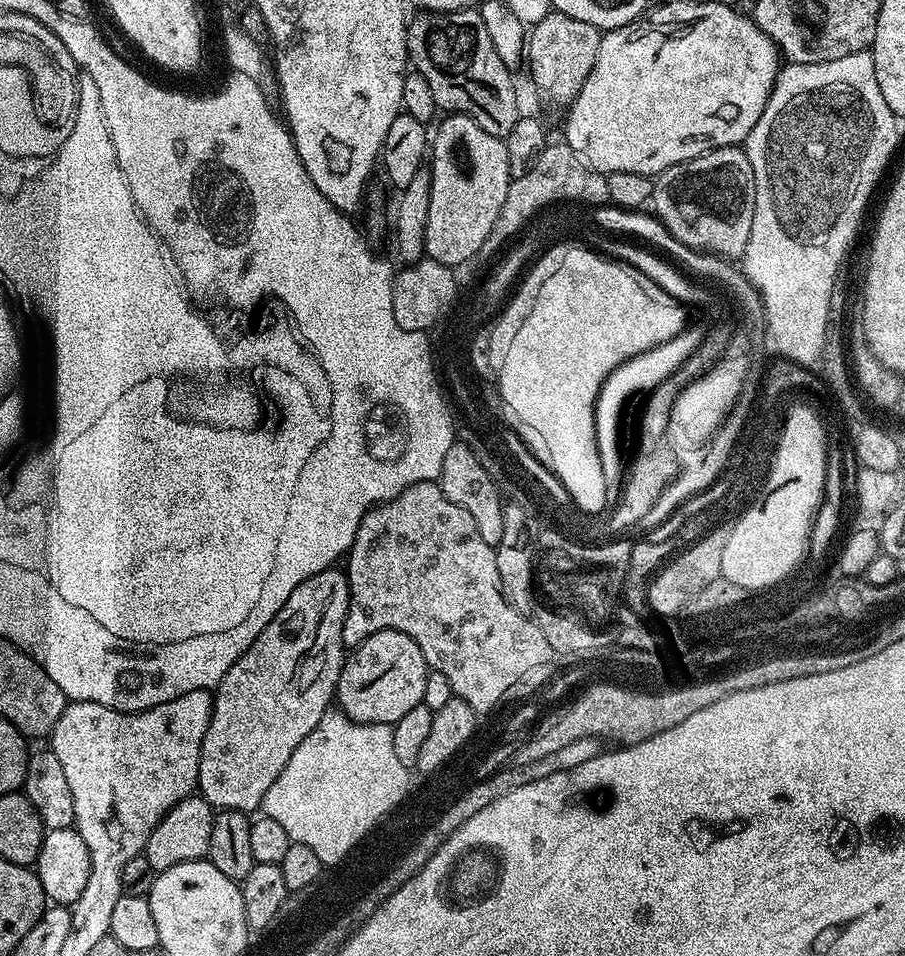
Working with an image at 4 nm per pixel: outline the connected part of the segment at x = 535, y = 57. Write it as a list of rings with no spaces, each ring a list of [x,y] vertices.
[[[549,10],[537,24],[531,25],[526,36],[526,68],[532,75],[536,92],[552,108],[567,109],[582,90],[590,70],[594,70],[594,58],[598,58],[601,29],[590,22],[578,22],[566,14]]]

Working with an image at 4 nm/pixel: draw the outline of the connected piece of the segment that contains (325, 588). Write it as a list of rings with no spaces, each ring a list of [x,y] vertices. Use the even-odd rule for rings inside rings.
[[[336,566],[327,568],[301,582],[290,598],[286,598],[266,630],[262,630],[242,658],[226,670],[222,682],[214,689],[210,726],[206,738],[202,738],[198,785],[199,795],[213,809],[255,813],[264,801],[266,790],[274,784],[274,778],[278,778],[286,762],[290,762],[290,754],[294,754],[310,730],[314,730],[329,711],[340,668],[346,659],[342,626],[348,613],[348,577],[338,569]]]

